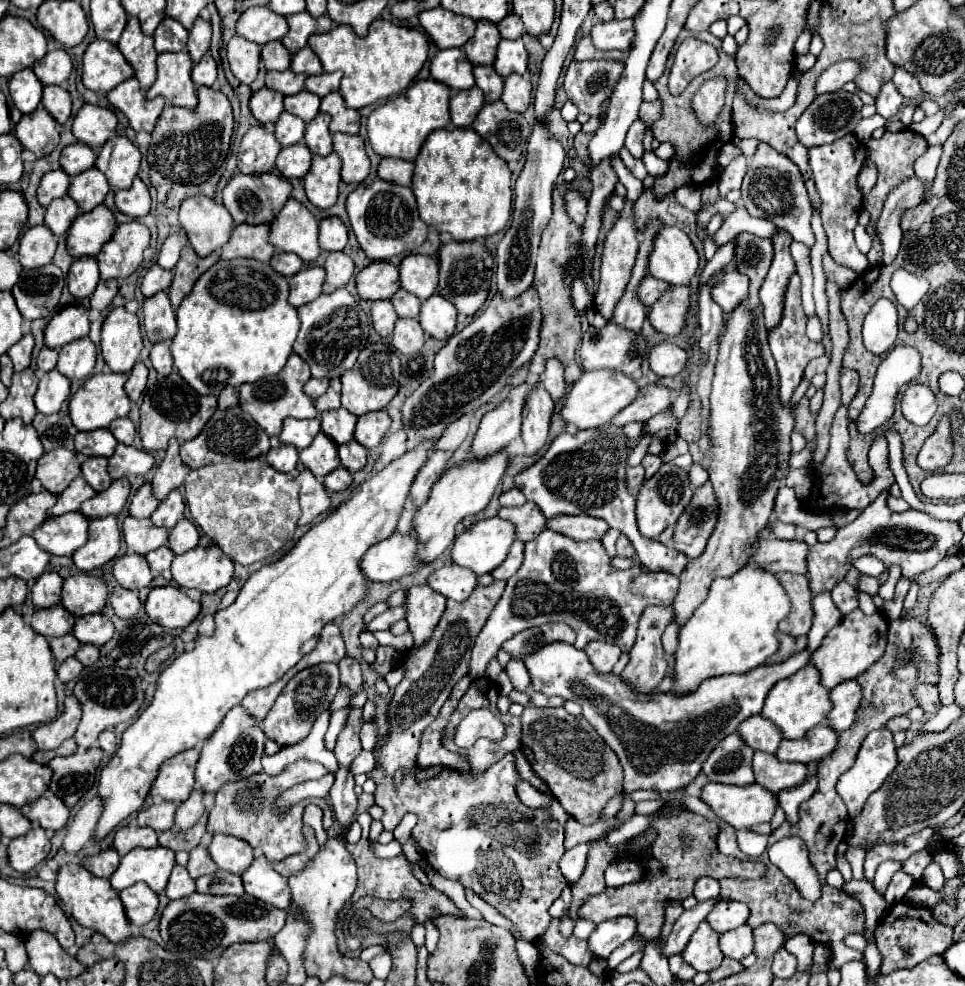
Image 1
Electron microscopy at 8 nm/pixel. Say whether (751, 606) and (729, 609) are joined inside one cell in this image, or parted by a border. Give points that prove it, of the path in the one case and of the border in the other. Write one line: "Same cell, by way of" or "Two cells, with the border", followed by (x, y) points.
Same cell, by way of (740, 602)

